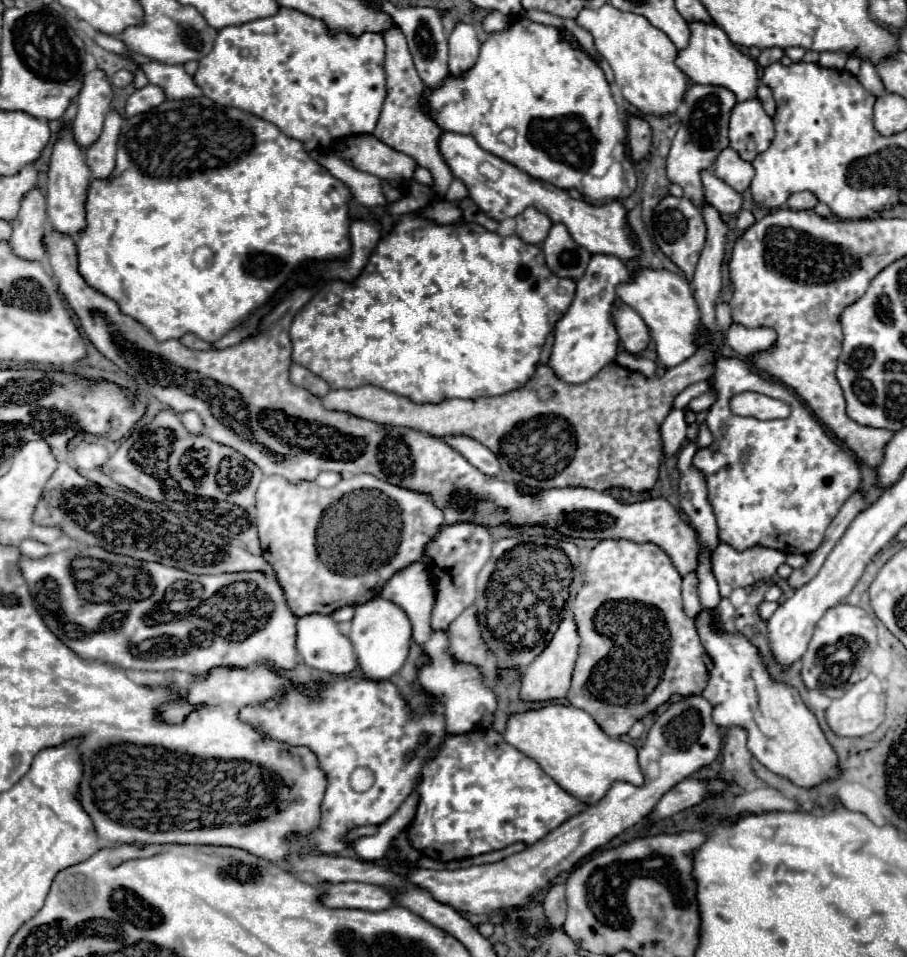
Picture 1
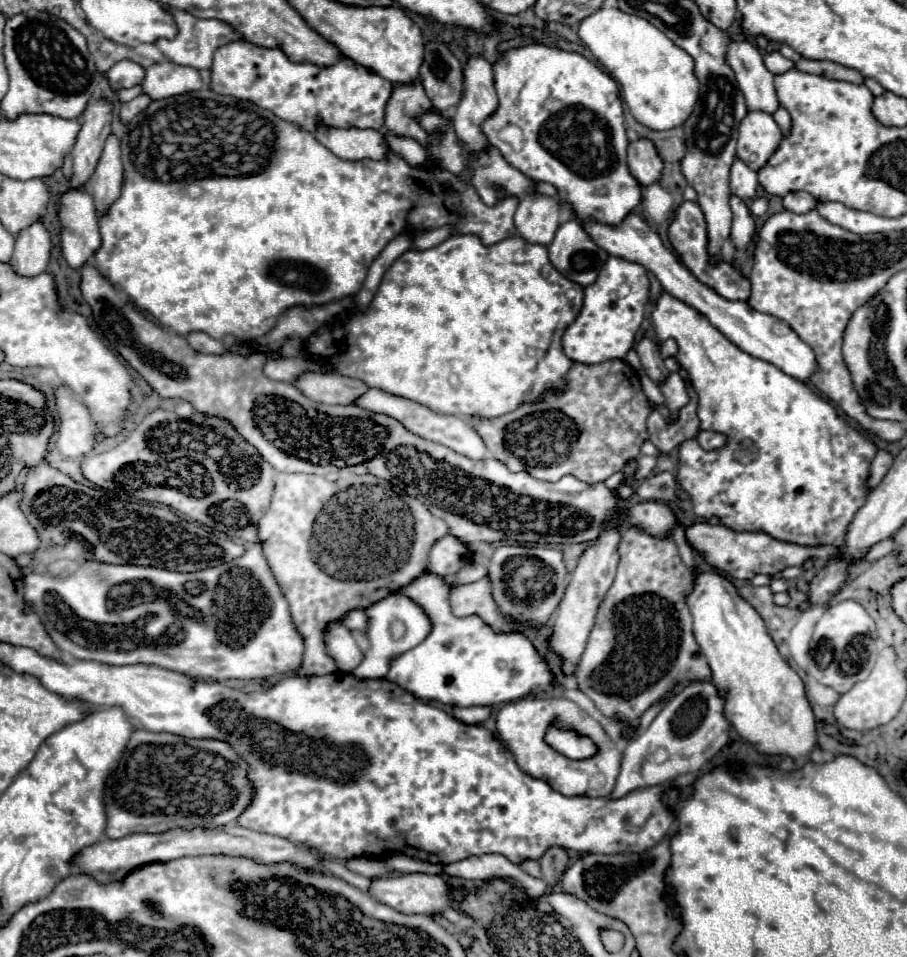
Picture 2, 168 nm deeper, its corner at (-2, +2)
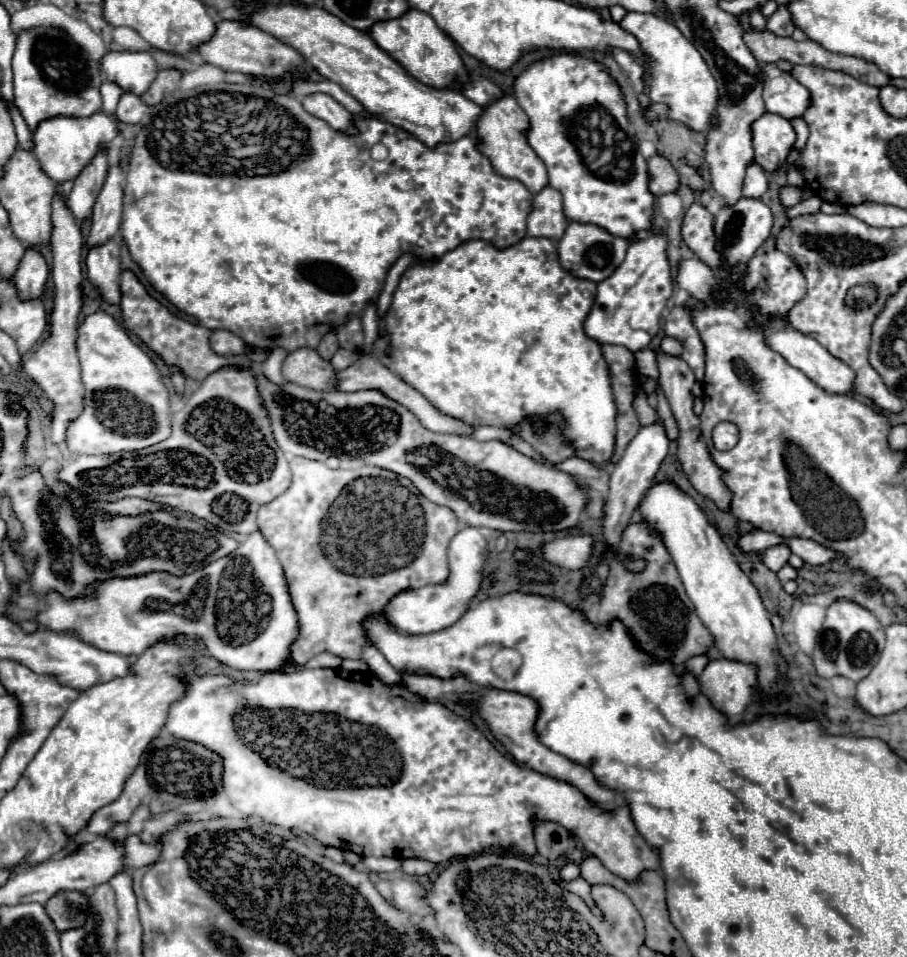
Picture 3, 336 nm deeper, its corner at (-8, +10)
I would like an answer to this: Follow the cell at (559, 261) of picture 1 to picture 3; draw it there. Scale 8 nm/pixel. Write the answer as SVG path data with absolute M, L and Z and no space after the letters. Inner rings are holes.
M572 221L564 233L564 237L558 243L558 255L560 255L560 265L574 277L582 277L582 279L590 279L594 283L604 281L606 277L610 277L616 267L624 261L626 249L628 249L630 241L610 235L606 233L602 227L596 225L582 225Z

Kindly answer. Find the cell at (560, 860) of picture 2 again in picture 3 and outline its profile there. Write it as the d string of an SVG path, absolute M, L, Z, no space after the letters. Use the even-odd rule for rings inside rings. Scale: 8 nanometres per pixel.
M532 817L530 821L534 827L534 839L540 855L544 855L546 859L556 859L558 855L566 853L570 843L570 833L560 823L540 821L538 817Z

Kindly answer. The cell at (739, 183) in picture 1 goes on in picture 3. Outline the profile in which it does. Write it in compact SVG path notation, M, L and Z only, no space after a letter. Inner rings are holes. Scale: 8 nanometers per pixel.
M752 163L746 171L744 177L744 187L742 187L742 197L752 197L752 199L760 199L768 189L768 179L766 173L760 165Z

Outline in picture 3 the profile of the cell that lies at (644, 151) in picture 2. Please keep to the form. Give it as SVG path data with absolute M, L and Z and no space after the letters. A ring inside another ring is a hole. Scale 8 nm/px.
M656 155L648 159L648 173L650 173L650 191L652 195L660 197L660 195L668 195L678 191L680 187L680 177L676 173L676 169L670 165L670 161L666 161L664 157Z

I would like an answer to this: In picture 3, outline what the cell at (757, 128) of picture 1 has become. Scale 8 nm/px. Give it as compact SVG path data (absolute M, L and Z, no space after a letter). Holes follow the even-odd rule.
M764 113L758 121L752 125L754 133L754 149L756 149L756 163L764 171L776 171L780 169L796 141L796 133L792 129L792 123L784 117Z

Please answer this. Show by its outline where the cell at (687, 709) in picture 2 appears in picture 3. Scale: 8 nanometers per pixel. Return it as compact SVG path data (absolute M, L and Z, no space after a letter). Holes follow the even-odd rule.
M714 659L700 675L700 687L716 709L728 717L740 715L758 687L758 667L732 659Z

